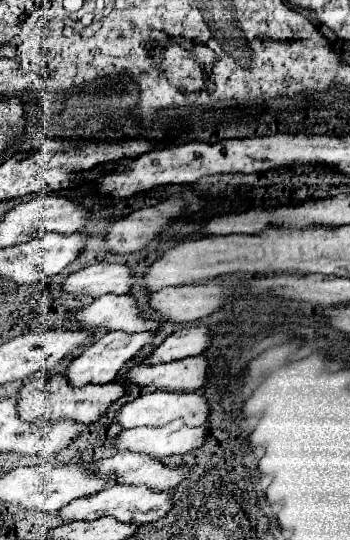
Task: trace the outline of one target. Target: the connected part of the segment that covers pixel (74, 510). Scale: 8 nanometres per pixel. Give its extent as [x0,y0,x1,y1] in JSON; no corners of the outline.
[58,484,174,524]

